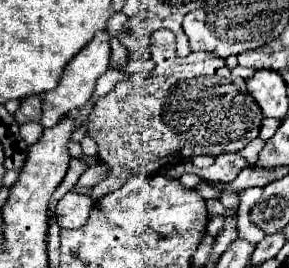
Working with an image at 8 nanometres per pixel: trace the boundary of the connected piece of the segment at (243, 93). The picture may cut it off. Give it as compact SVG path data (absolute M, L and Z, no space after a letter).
M170 30L154 32L150 38L150 50L152 60L156 62L154 70L148 74L128 74L110 94L96 102L88 116L86 126L98 144L98 158L108 166L106 178L90 192L94 202L120 188L134 174L156 174L158 168L174 166L178 158L192 158L196 154L218 156L222 152L240 152L258 136L262 110L248 94L246 82L234 78L222 58L206 52L192 52L186 58L180 58Z

